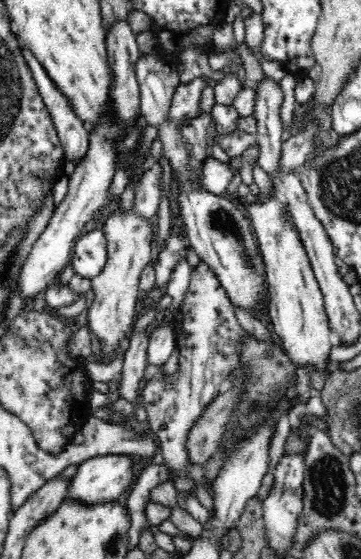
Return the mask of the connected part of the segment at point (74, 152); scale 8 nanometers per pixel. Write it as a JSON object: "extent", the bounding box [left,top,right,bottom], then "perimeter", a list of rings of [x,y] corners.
{"extent":[22,48,89,166],"perimeter":[[[22,48],[22,52],[31,68],[39,93],[48,107],[64,149],[65,159],[73,163],[74,166],[78,166],[88,154],[89,130],[77,118],[73,107],[63,96],[63,92],[55,86],[55,82],[49,78],[49,74],[41,67],[39,60],[33,56],[31,50]]]}

